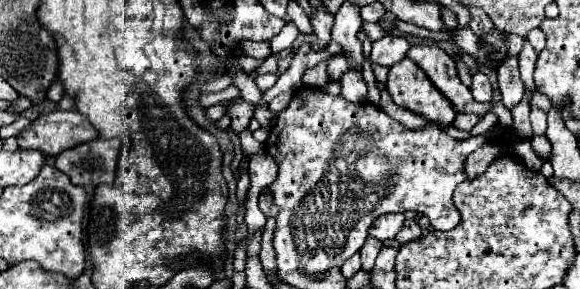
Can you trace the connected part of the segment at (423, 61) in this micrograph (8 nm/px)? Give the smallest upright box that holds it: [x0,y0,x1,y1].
[407,45,491,117]

